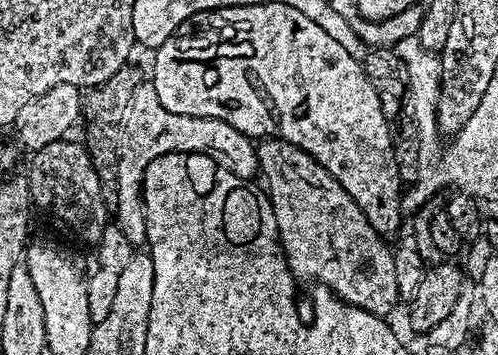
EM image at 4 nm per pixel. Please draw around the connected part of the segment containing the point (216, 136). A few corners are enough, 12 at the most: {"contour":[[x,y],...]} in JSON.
{"contour":[[144,80],[118,125],[112,218],[147,245],[144,172],[165,154],[219,154],[247,180],[255,139],[215,118],[168,112]]}

